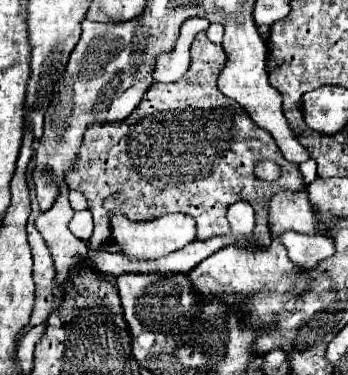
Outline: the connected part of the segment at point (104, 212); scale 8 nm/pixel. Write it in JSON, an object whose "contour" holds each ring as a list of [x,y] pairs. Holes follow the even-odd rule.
{"contour":[[[200,32],[192,42],[192,62],[190,70],[172,84],[158,84],[154,82],[148,92],[144,94],[138,108],[120,122],[112,124],[94,124],[86,130],[84,142],[78,152],[78,166],[66,176],[68,188],[78,188],[86,200],[88,208],[94,216],[94,234],[88,240],[90,250],[98,250],[104,242],[110,240],[110,218],[112,214],[122,214],[128,220],[154,220],[164,214],[182,212],[196,220],[198,240],[206,240],[218,234],[228,232],[226,210],[230,204],[244,200],[256,212],[256,228],[254,240],[270,246],[270,228],[268,228],[268,206],[276,192],[302,192],[306,190],[306,182],[298,168],[290,164],[278,150],[276,142],[270,140],[270,134],[258,128],[244,108],[240,108],[234,100],[226,98],[216,82],[220,72],[226,66],[226,52],[220,44],[214,44],[206,38],[206,32]],[[260,160],[272,160],[280,166],[282,174],[274,182],[264,182],[256,178],[254,166]]]}

